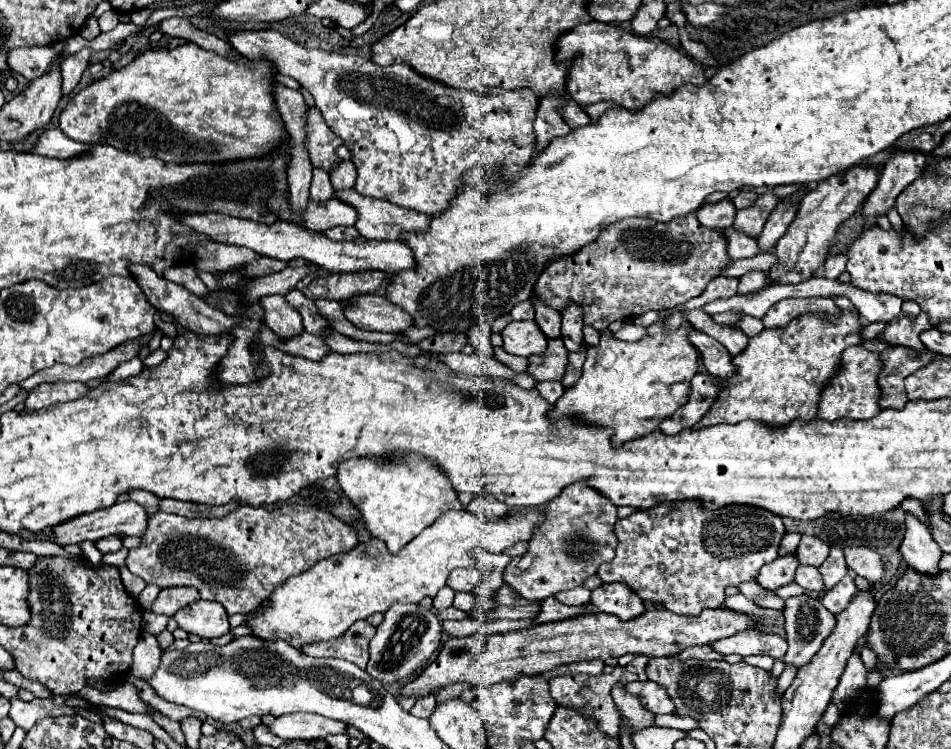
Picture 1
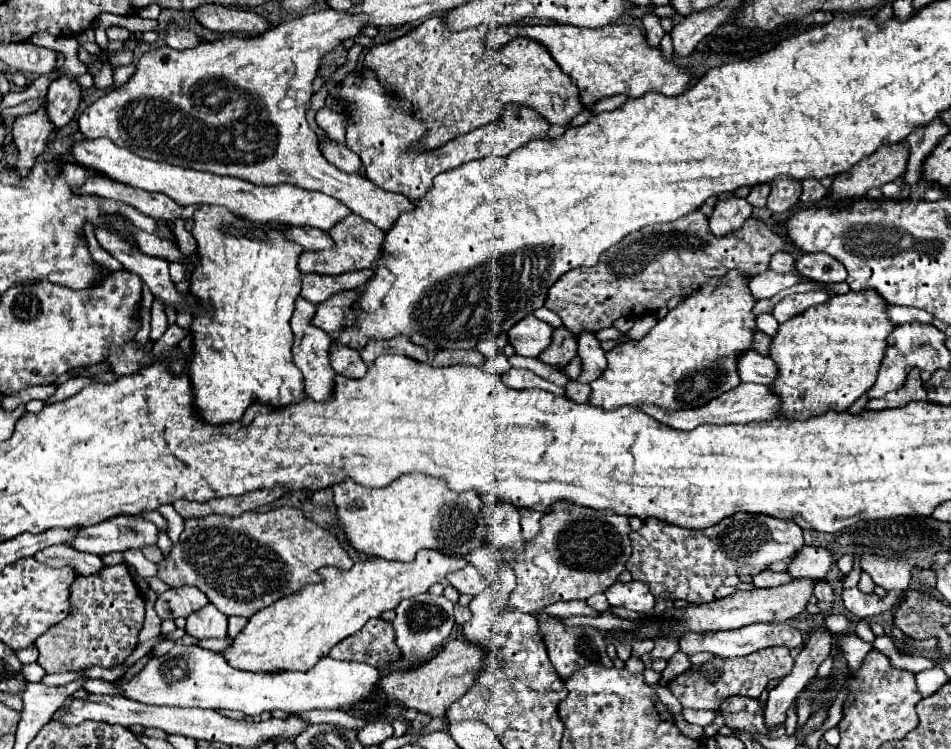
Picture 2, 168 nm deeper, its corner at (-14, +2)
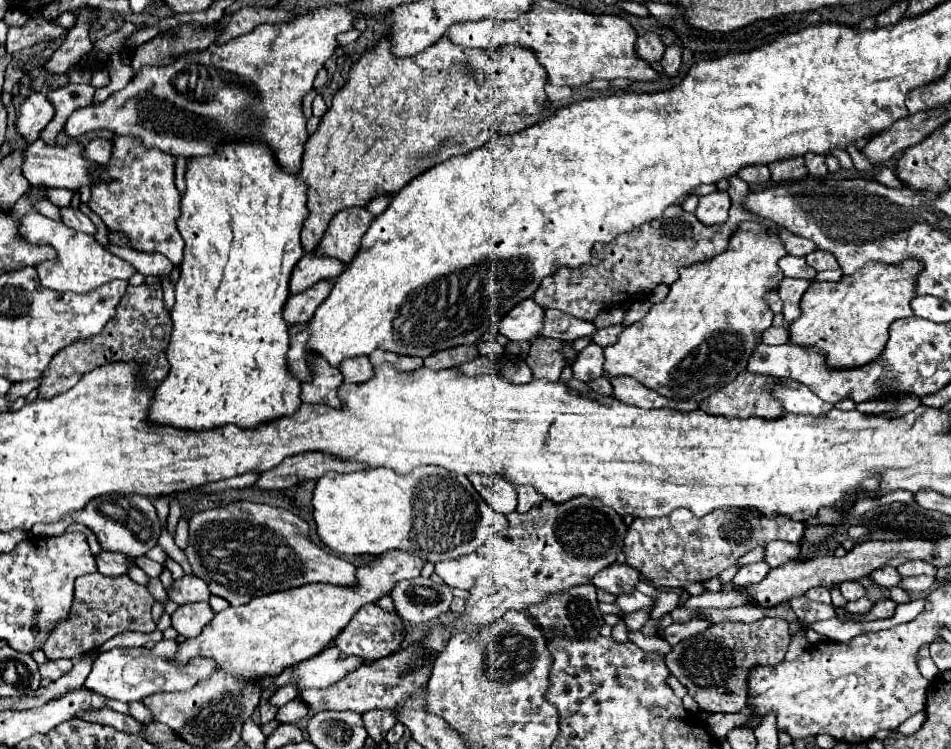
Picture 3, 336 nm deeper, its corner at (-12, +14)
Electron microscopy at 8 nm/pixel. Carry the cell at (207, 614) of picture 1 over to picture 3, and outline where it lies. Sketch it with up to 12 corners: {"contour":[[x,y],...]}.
{"contour":[[208,602],[184,604],[172,614],[178,634],[194,638],[212,622]]}

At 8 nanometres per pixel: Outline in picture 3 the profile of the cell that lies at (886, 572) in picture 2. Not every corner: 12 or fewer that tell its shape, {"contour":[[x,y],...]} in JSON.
{"contour":[[886,566],[876,570],[872,580],[880,586],[898,586],[900,574],[896,568]]}

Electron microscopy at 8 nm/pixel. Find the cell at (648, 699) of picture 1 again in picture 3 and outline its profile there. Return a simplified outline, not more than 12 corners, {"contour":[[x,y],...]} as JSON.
{"contour":[[782,618],[724,620],[666,666],[708,712],[740,712],[748,670],[790,646]]}

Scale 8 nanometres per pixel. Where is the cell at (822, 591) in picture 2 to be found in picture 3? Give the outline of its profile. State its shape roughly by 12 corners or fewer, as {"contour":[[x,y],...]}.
{"contour":[[816,586],[806,594],[814,602],[830,602],[830,588]]}

